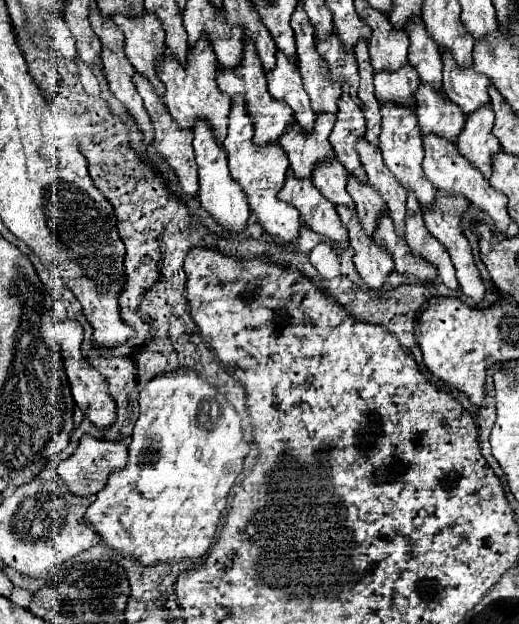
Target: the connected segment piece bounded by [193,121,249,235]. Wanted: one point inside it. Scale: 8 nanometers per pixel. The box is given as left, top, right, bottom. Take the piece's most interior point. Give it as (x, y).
(219, 193)

